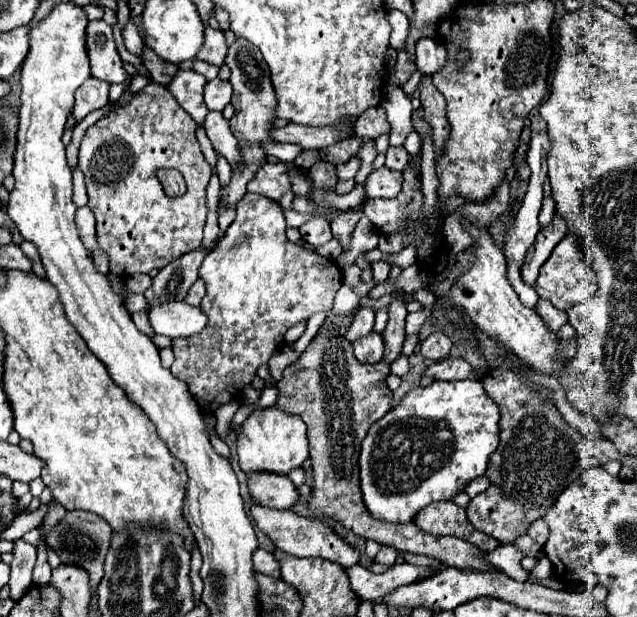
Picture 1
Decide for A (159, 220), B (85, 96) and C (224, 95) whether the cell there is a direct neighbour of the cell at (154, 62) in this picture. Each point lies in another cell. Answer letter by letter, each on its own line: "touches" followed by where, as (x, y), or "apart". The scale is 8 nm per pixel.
A: touches (158, 83)
B: apart
C: apart

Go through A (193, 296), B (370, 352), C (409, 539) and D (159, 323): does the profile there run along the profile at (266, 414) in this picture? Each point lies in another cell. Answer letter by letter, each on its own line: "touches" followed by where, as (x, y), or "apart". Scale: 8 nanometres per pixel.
A: apart
B: apart
C: touches (302, 420)
D: apart

